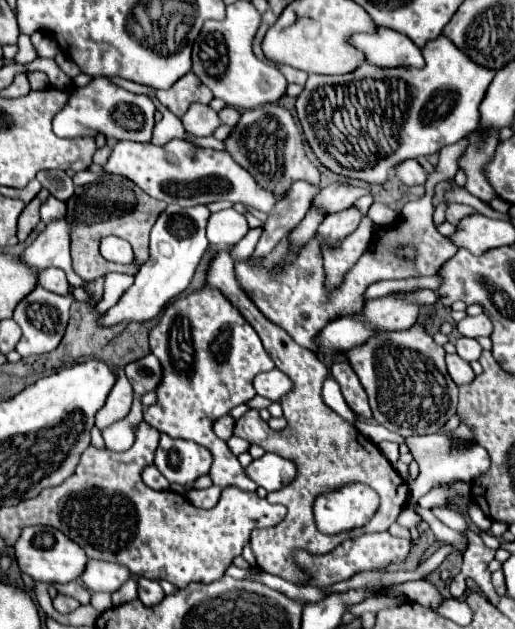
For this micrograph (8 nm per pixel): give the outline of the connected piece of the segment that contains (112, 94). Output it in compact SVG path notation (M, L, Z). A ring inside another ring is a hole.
M96 77L84 87L74 87L68 91L68 103L54 117L54 133L64 139L76 137L114 137L118 141L140 141L148 143L152 139L156 107L148 95L130 93L114 85L108 77Z

